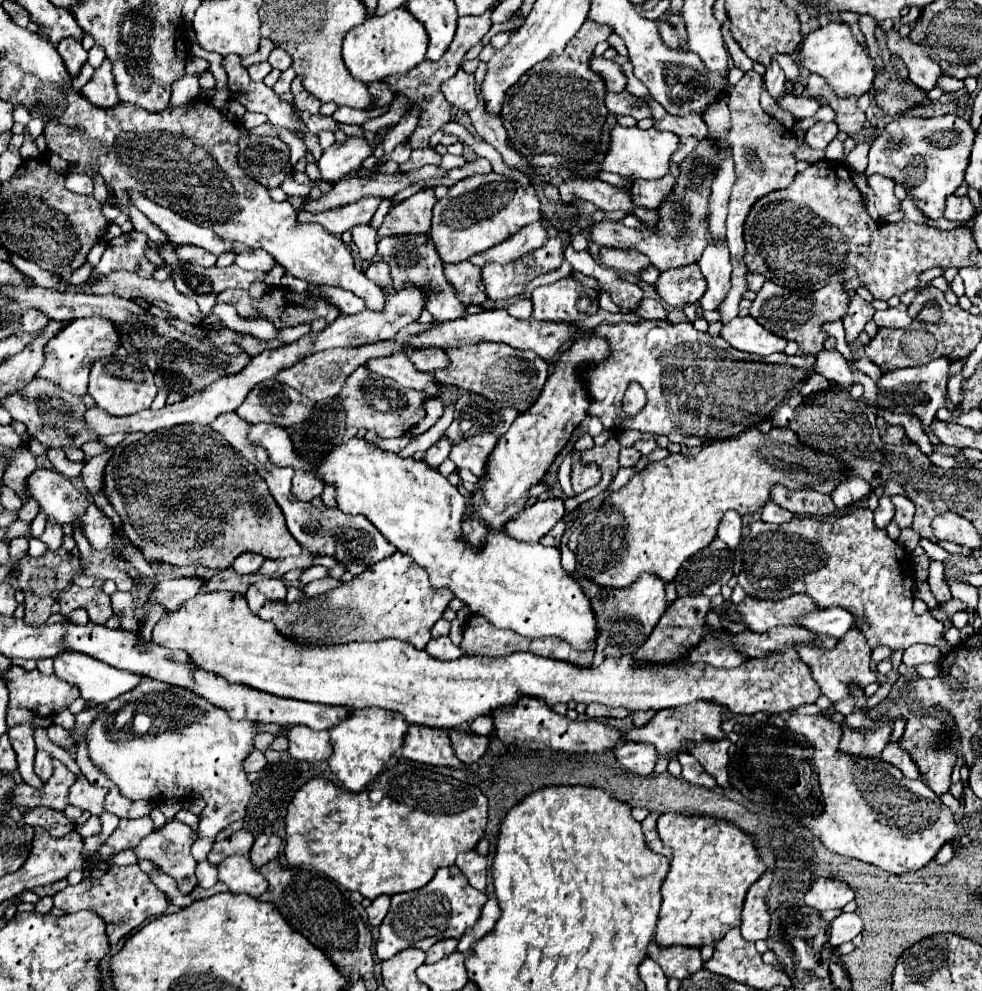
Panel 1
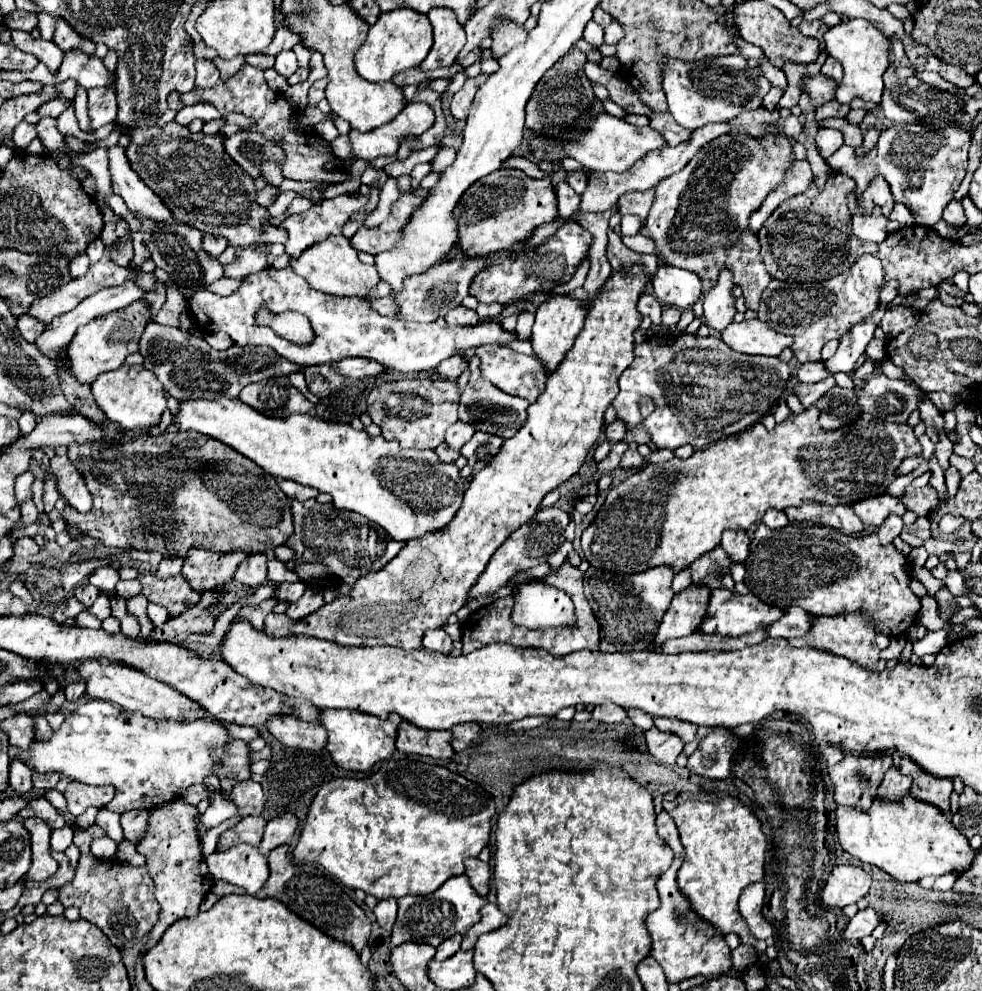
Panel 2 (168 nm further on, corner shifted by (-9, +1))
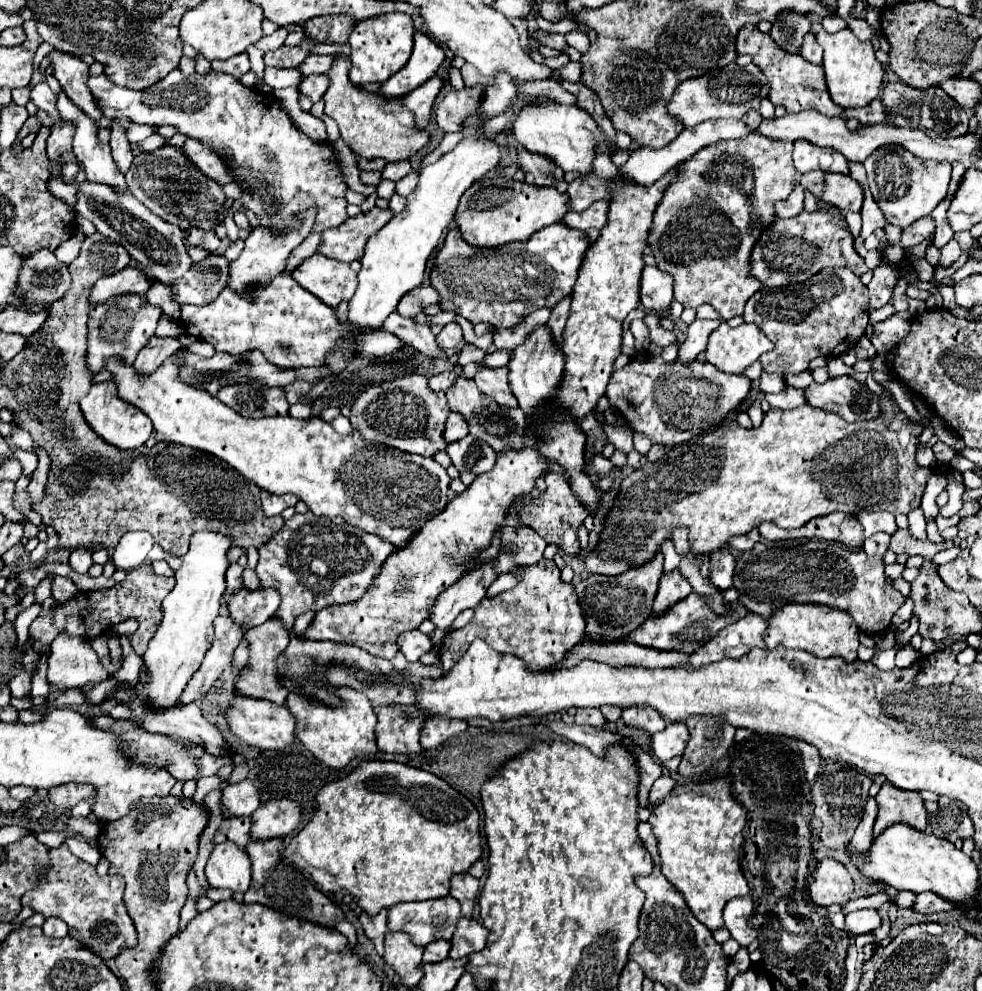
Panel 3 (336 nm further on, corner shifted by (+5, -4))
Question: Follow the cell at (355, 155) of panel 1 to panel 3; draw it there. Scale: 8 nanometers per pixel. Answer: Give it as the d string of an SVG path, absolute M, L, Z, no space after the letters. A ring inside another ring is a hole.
M433 76L423 86L413 90L409 96L401 98L401 102L415 114L417 128L425 128L429 124L431 106L433 106L433 102L435 102L435 98L437 98L441 88L443 88L443 78L441 76Z

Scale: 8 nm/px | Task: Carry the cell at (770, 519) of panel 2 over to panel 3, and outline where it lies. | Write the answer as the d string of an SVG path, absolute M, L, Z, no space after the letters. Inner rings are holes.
M755 528L755 530L749 532L749 534L729 538L729 540L727 540L727 546L735 548L735 550L739 550L739 552L747 552L747 550L751 550L759 540L761 540L761 536L759 536L759 530Z

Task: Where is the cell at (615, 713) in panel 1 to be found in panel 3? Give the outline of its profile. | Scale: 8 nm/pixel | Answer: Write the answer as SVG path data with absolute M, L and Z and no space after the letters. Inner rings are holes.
M579 708L575 714L575 724L587 724L593 728L603 728L605 716L601 714L599 708Z

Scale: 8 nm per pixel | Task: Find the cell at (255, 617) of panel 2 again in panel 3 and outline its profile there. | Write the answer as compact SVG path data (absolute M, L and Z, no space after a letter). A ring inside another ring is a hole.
M219 616L215 620L215 640L209 648L201 668L193 674L189 680L189 686L185 686L185 692L177 700L177 704L191 704L199 702L207 690L213 686L213 682L221 676L225 668L231 668L233 650L243 640L243 630L239 624L235 624L229 616Z

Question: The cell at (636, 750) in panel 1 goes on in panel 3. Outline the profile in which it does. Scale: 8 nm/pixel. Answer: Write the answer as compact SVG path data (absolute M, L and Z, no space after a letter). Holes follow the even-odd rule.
M673 722L669 724L663 732L653 734L651 740L651 754L659 762L667 762L673 756L681 756L685 746L689 742L689 730L683 722Z

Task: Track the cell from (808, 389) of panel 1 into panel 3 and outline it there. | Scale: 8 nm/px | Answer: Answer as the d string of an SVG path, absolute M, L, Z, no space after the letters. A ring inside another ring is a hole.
M785 388L779 394L769 394L765 398L771 408L779 408L779 410L791 410L805 404L803 390L797 390L797 388Z

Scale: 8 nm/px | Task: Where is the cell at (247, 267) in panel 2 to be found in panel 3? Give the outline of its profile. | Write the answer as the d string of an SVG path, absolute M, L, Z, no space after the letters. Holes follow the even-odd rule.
M209 254L203 262L193 264L177 282L171 284L173 300L179 304L213 302L229 278L229 262L219 254Z

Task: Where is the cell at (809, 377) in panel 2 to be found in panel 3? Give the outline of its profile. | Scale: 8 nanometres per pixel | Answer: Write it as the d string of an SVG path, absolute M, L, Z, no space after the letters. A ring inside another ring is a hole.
M761 372L761 378L759 378L759 390L763 394L779 394L781 388L785 388L785 382L781 382L781 376L779 374L767 374L767 372Z

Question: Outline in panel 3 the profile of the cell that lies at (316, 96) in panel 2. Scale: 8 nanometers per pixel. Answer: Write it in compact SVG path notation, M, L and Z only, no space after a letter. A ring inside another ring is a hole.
M309 74L309 76L303 78L303 82L299 86L299 92L309 96L313 102L317 102L317 100L323 98L327 86L329 86L329 76L327 74Z

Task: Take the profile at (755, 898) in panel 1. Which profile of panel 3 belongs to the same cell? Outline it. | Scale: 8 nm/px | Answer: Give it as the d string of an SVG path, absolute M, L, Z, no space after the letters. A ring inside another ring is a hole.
M751 896L733 898L723 908L725 928L731 932L731 938L737 940L741 946L749 946L757 938L757 930L749 926L749 918L755 910Z

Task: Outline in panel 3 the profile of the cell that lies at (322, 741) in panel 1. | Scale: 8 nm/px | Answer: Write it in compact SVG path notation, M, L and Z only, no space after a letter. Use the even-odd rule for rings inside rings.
M237 696L229 702L227 710L225 710L225 720L229 730L241 738L243 742L251 744L251 746L259 746L259 748L281 748L281 746L289 746L289 742L295 740L295 722L293 722L293 714L289 714L289 710L285 706L277 706L273 702L265 702L265 700L255 700L255 698L245 698L245 696Z

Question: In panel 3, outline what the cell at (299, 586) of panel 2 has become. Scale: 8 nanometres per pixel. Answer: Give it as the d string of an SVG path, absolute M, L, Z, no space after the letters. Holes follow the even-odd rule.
M241 588L229 600L229 616L233 622L241 624L241 628L249 630L257 624L269 620L281 604L281 596L273 588L259 588L259 590L245 590Z

